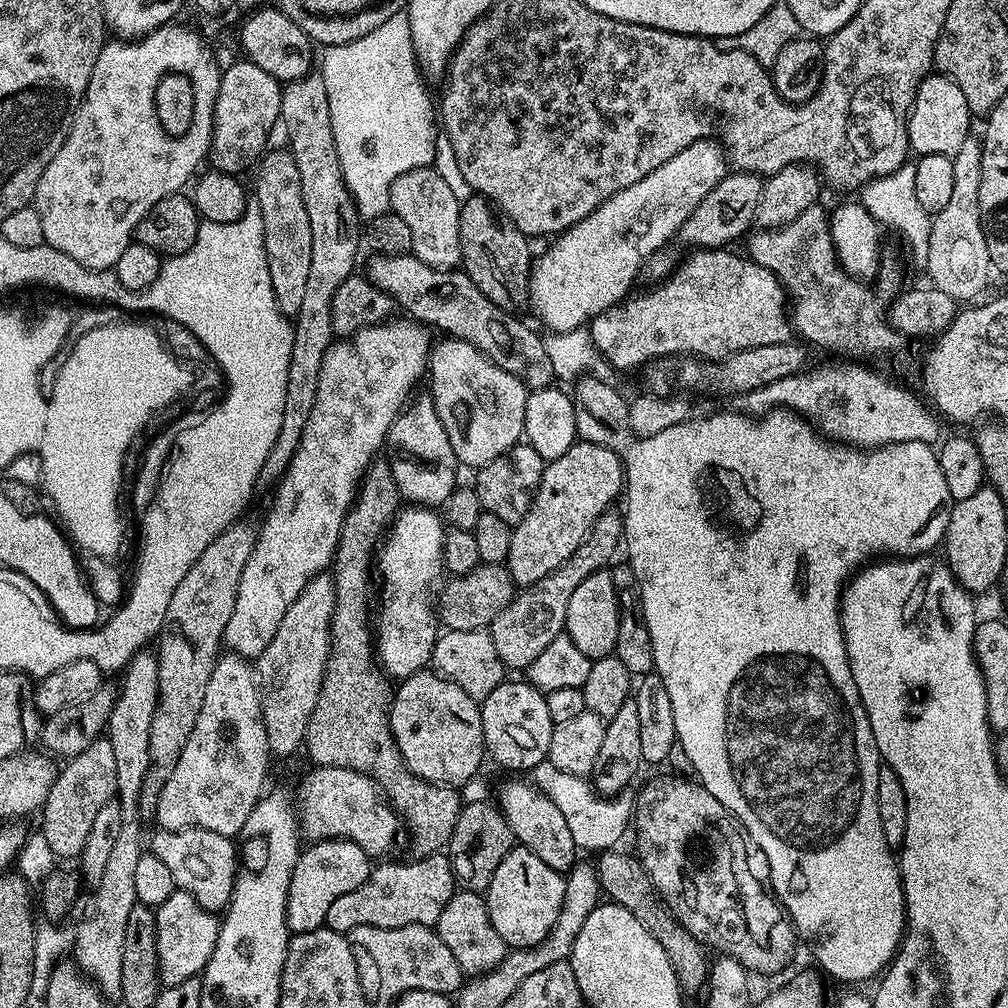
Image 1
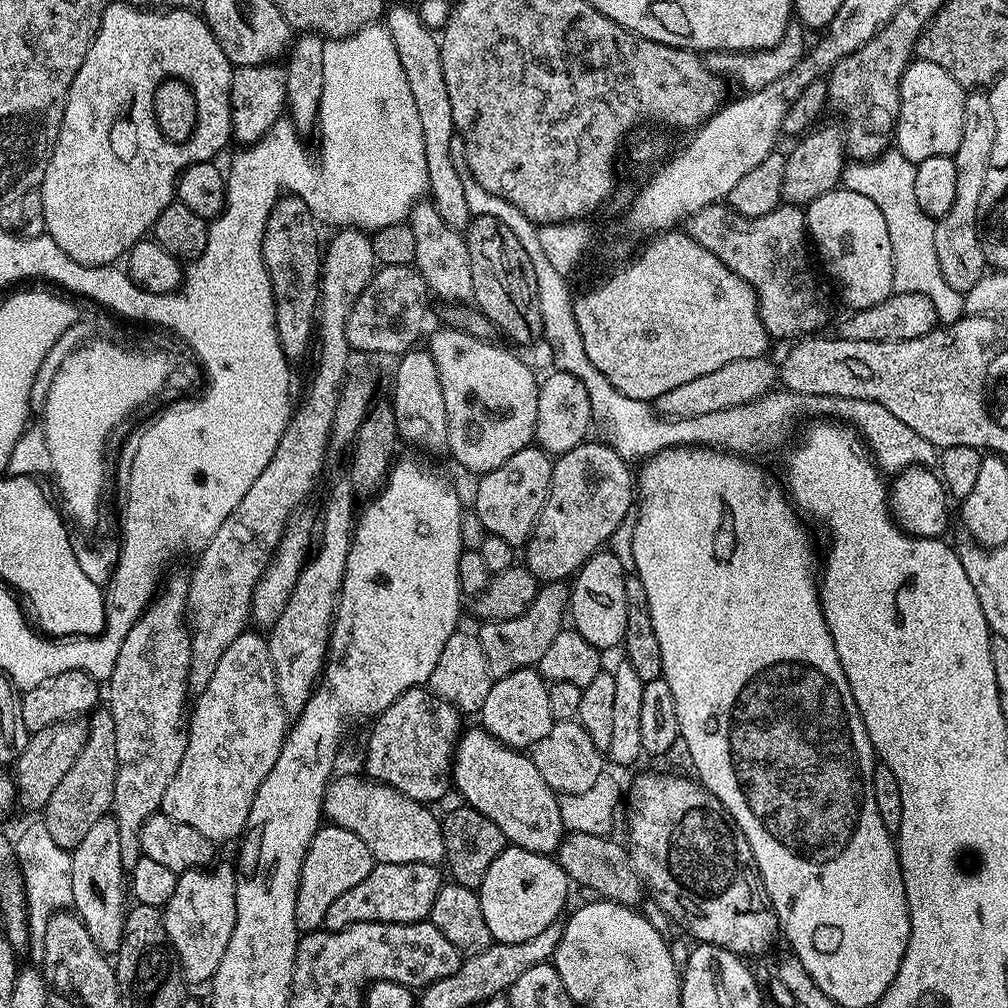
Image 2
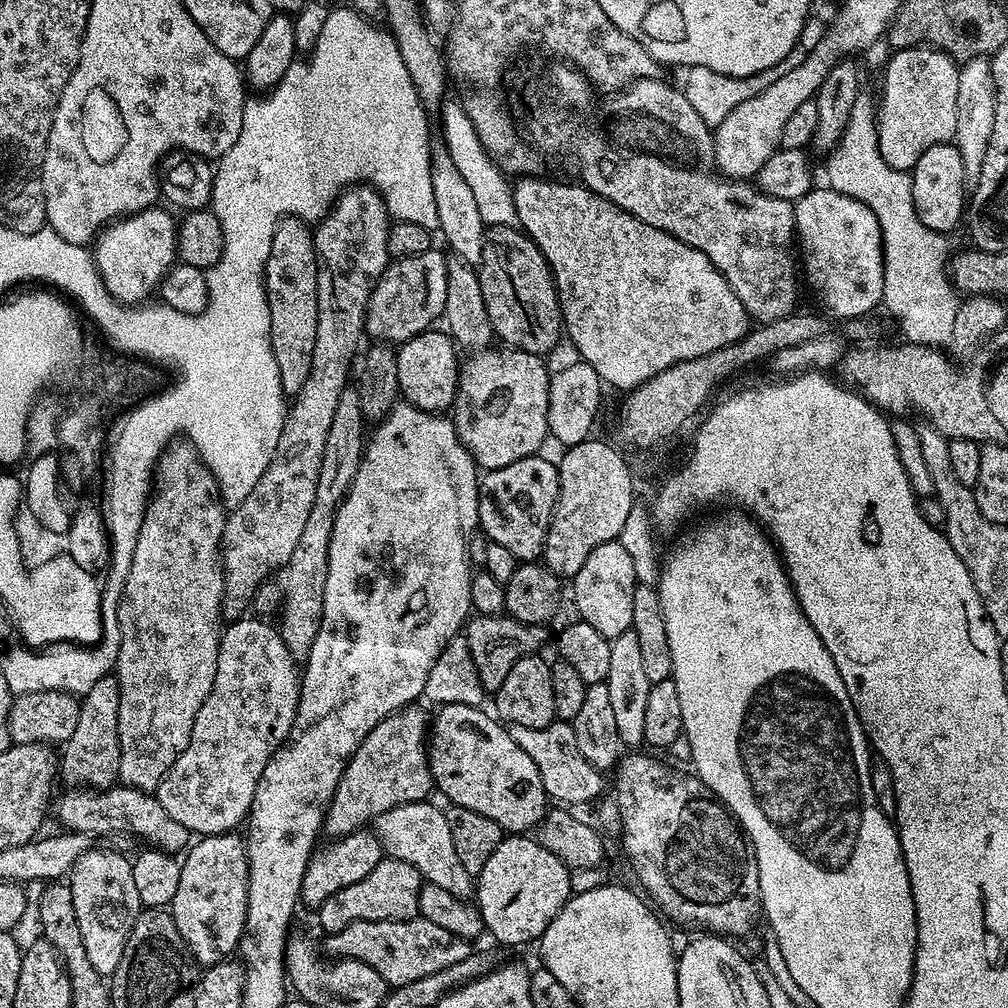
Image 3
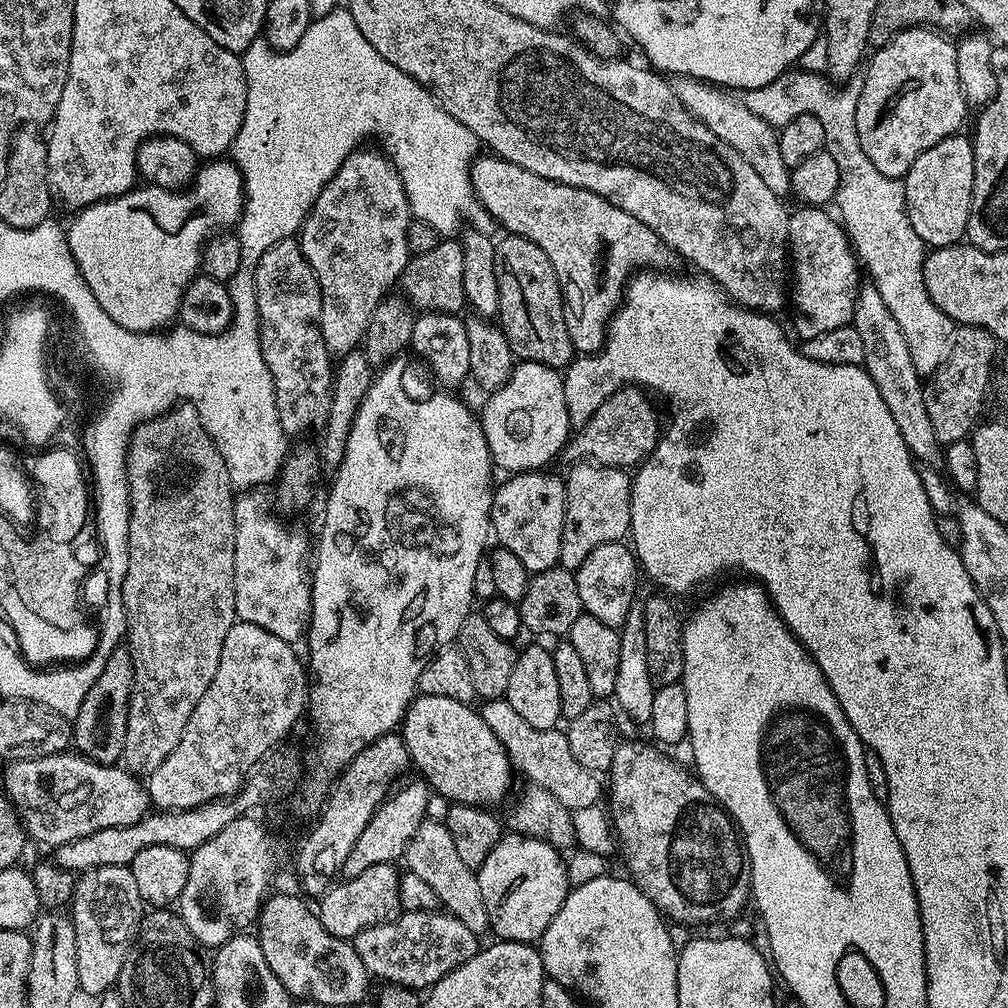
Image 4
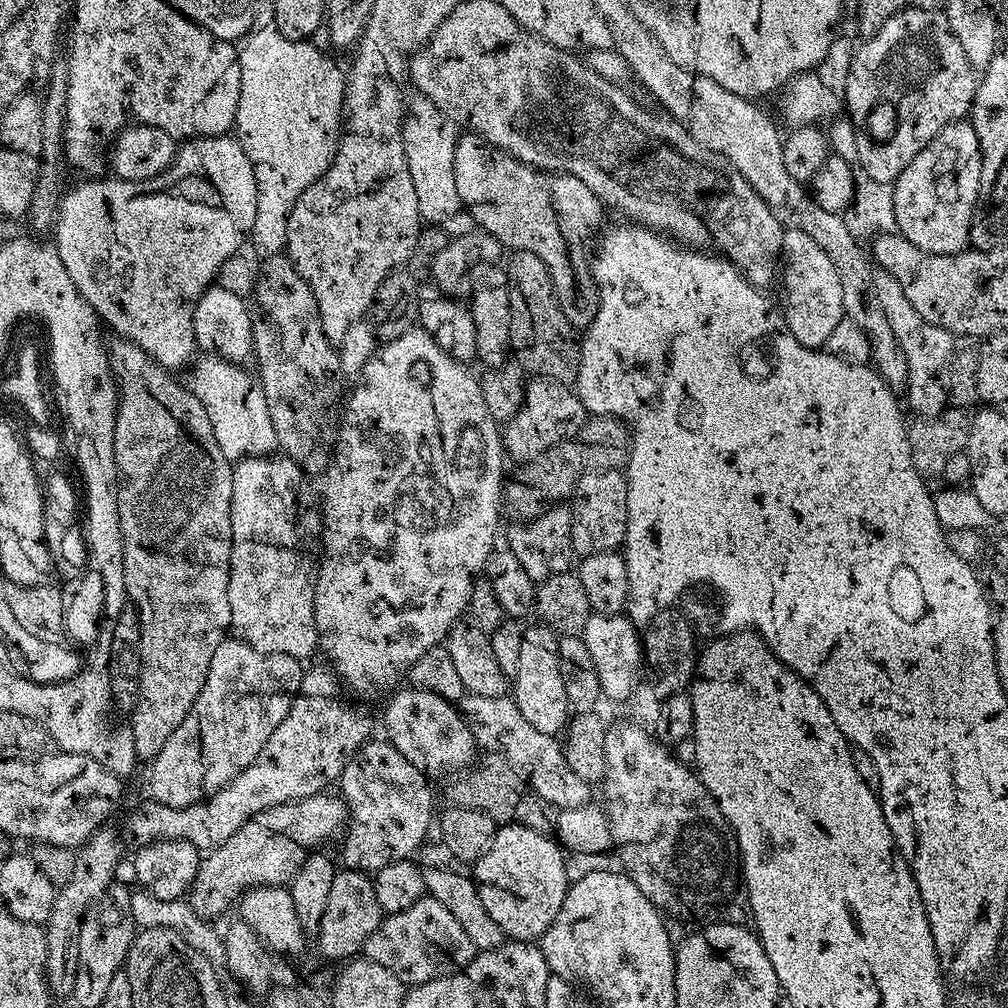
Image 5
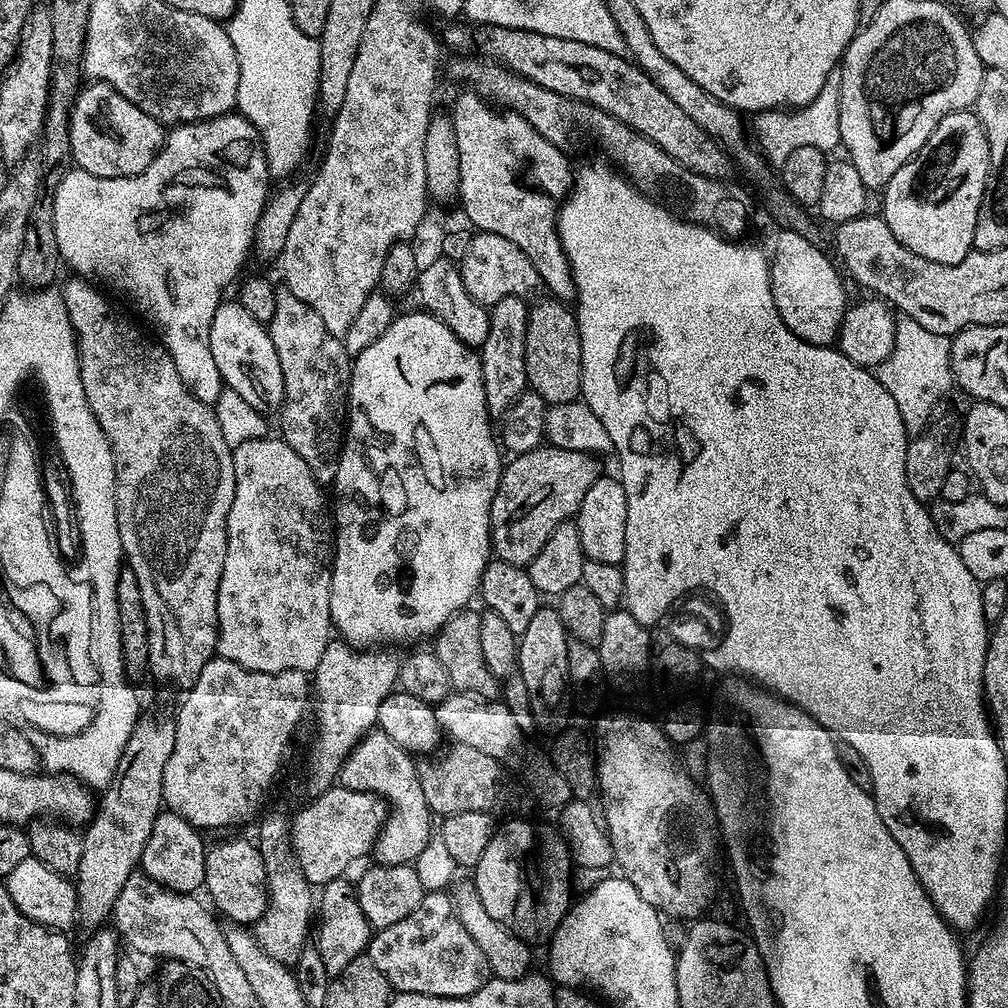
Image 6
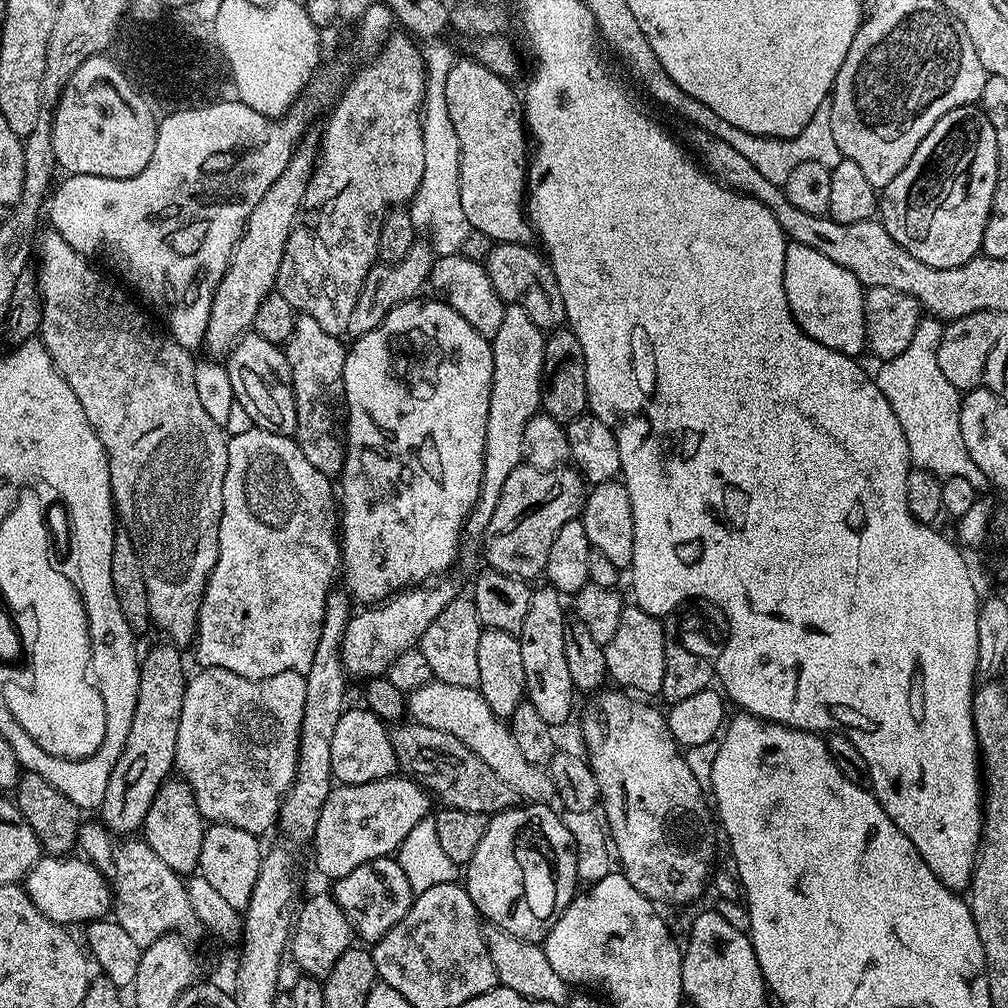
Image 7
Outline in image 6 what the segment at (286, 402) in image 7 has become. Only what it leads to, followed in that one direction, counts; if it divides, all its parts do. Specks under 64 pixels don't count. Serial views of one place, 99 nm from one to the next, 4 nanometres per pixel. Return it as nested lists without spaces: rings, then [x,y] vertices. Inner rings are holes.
[[[222,302],[218,310],[214,310],[214,320],[210,322],[210,354],[214,354],[214,366],[218,366],[227,391],[250,402],[254,410],[275,413],[284,401],[284,383],[274,342],[270,342],[267,327],[258,322],[258,318],[253,318],[239,302],[228,303]]]

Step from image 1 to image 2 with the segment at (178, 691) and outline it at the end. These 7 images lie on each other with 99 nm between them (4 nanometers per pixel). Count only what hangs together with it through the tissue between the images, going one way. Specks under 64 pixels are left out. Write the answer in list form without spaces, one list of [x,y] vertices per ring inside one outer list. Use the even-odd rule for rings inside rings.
[[[344,226],[337,232],[340,233],[329,244],[327,241],[322,252],[320,303],[316,309],[314,325],[315,335],[318,338],[320,335],[320,341],[316,340],[314,344],[316,365],[313,366],[312,377],[309,378],[308,385],[304,388],[304,397],[298,400],[295,405],[292,417],[288,420],[286,430],[278,442],[278,450],[274,450],[274,458],[270,458],[270,462],[266,462],[266,470],[262,470],[262,474],[258,474],[258,478],[254,478],[254,486],[250,486],[250,490],[246,490],[242,502],[238,502],[238,506],[234,506],[234,510],[230,510],[226,522],[222,522],[222,526],[218,526],[216,533],[208,539],[208,545],[195,557],[196,565],[192,568],[192,576],[187,577],[188,611],[186,619],[188,637],[190,638],[188,690],[192,694],[199,694],[206,690],[226,646],[230,646],[230,642],[234,642],[234,638],[241,636],[249,627],[254,586],[263,576],[268,563],[272,561],[272,556],[276,553],[276,548],[284,536],[284,529],[297,515],[296,507],[311,494],[312,487],[315,486],[316,479],[320,476],[320,470],[324,466],[324,454],[328,448],[330,449],[332,422],[340,401],[340,389],[346,382],[344,374],[348,370],[348,356],[350,357],[350,349],[346,342],[346,318],[350,318],[350,310],[354,306],[358,294],[362,294],[362,290],[366,290],[366,286],[372,281],[372,276],[378,267],[372,249],[372,238],[367,231]]]

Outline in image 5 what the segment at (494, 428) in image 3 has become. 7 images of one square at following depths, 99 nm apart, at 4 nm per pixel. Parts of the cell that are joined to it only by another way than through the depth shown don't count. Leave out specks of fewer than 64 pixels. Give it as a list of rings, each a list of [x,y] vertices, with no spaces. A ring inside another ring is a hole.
[[[532,378],[527,381],[524,390],[524,401],[514,414],[514,418],[507,421],[502,428],[504,451],[516,462],[538,458],[550,446],[558,446],[558,442],[566,442],[583,426],[586,419],[586,406],[580,401],[579,395],[572,392],[567,383],[559,380]]]

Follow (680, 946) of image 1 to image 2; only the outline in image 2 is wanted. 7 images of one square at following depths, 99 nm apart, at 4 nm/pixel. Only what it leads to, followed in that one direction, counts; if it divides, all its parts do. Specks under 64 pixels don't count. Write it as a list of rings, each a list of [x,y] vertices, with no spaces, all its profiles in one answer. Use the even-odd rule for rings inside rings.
[[[568,832],[556,849],[554,859],[560,863],[573,885],[581,884],[582,887],[589,888],[593,897],[613,900],[615,904],[639,905],[639,900],[646,896],[645,886],[636,867],[632,865],[627,847],[621,841],[619,844],[612,839],[611,835]]]

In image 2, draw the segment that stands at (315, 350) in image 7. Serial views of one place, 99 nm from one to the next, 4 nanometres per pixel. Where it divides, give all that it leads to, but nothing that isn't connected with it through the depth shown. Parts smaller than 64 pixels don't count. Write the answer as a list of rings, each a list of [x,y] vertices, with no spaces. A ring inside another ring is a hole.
[[[285,194],[270,210],[262,238],[262,258],[272,287],[278,342],[282,346],[282,354],[290,362],[302,359],[307,350],[309,353],[314,334],[316,309],[320,303],[320,262],[322,259],[322,240],[320,244],[320,236],[316,233],[316,228],[318,229],[318,222],[313,218],[312,211],[308,209],[306,202],[298,196]]]

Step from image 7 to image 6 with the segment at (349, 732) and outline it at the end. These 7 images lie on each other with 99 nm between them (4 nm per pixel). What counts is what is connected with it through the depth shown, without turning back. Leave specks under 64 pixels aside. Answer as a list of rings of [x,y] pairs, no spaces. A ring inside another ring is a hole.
[[[373,730],[367,732],[364,737],[356,743],[354,750],[349,756],[344,757],[344,764],[340,767],[338,777],[339,783],[351,792],[373,792],[384,801],[387,812],[384,824],[380,827],[380,833],[376,836],[376,842],[372,846],[371,855],[376,864],[412,864],[418,858],[418,854],[426,848],[426,842],[434,836],[434,813],[426,806],[426,798],[422,794],[422,786],[416,777],[416,760],[390,734]]]

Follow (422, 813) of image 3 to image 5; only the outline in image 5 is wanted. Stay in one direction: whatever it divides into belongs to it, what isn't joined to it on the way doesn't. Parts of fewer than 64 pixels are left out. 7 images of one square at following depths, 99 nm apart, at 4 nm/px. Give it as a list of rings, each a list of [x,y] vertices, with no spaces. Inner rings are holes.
[[[429,843],[419,853],[421,856],[418,856],[418,863],[424,869],[424,887],[427,895],[431,899],[442,902],[442,906],[446,906],[446,910],[450,910],[450,914],[454,914],[454,918],[458,918],[462,930],[466,930],[466,938],[470,938],[470,942],[474,942],[477,950],[495,953],[505,943],[506,937],[504,931],[498,926],[498,922],[494,922],[494,918],[490,918],[490,914],[486,914],[486,910],[482,906],[482,898],[476,889],[475,879],[469,873],[467,876],[464,873],[467,871],[463,867],[457,866],[452,857],[448,855],[448,851],[439,843],[431,844]]]

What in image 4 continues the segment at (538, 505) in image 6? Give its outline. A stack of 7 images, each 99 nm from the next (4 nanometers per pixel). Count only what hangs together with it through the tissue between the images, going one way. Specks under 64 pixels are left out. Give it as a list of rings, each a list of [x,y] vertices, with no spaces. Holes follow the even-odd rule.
[[[625,386],[608,395],[597,408],[591,409],[589,416],[592,417],[583,421],[584,429],[577,436],[575,433],[571,437],[570,448],[605,468],[635,469],[656,451],[662,435],[656,408],[643,395],[647,396],[636,386]]]

